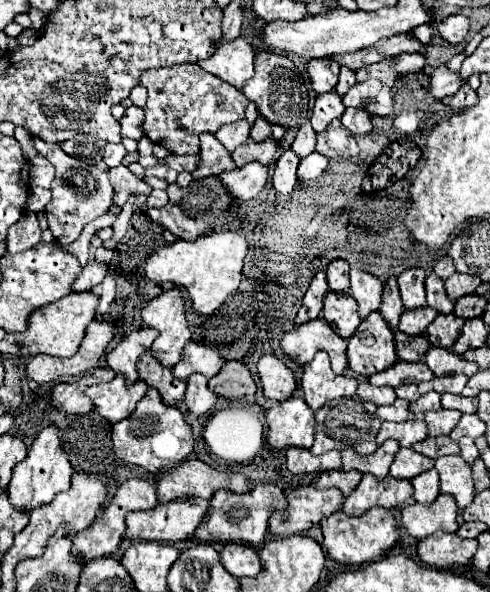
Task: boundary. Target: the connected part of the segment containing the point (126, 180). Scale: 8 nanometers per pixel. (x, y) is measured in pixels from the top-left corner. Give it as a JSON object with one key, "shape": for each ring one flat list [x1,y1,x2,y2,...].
{"shape":[[115,166,109,170,109,180,115,190,113,194,113,204,115,206,125,206,131,194,151,194,153,188,149,188,141,178,137,178,127,166]]}

